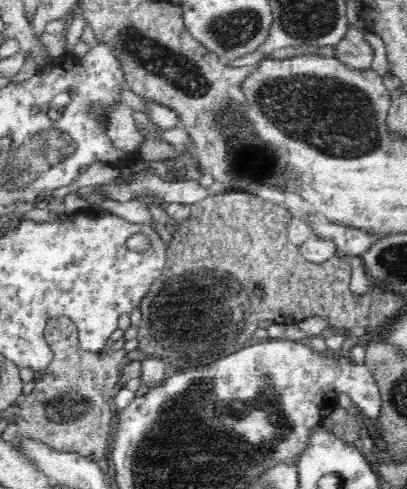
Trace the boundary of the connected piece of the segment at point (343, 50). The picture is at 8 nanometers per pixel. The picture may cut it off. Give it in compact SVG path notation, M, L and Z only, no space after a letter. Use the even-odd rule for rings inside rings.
M354 27L348 29L347 35L335 46L334 59L351 69L370 69L374 51L364 38L364 32Z

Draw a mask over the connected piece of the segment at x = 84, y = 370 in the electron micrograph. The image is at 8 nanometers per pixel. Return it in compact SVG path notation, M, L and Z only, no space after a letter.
M58 315L48 319L48 322L45 326L44 330L44 337L47 340L50 348L53 350L53 359L49 362L46 368L44 368L41 372L37 374L35 380L35 387L31 391L31 393L26 396L25 400L22 402L14 402L14 404L10 405L5 409L5 414L3 417L7 419L8 426L4 429L2 433L2 437L4 439L14 443L14 445L18 446L19 442L17 442L17 435L26 435L26 437L32 437L32 439L36 439L36 441L42 441L61 452L68 452L68 453L78 453L78 455L84 455L92 461L98 461L104 463L104 458L109 456L108 446L109 444L109 437L112 435L112 415L115 411L113 406L113 398L114 395L117 393L120 387L120 380L121 380L121 367L127 361L126 359L126 348L120 348L112 353L112 351L100 351L100 352L88 352L86 349L83 349L79 345L79 330L77 329L77 324L67 316Z

